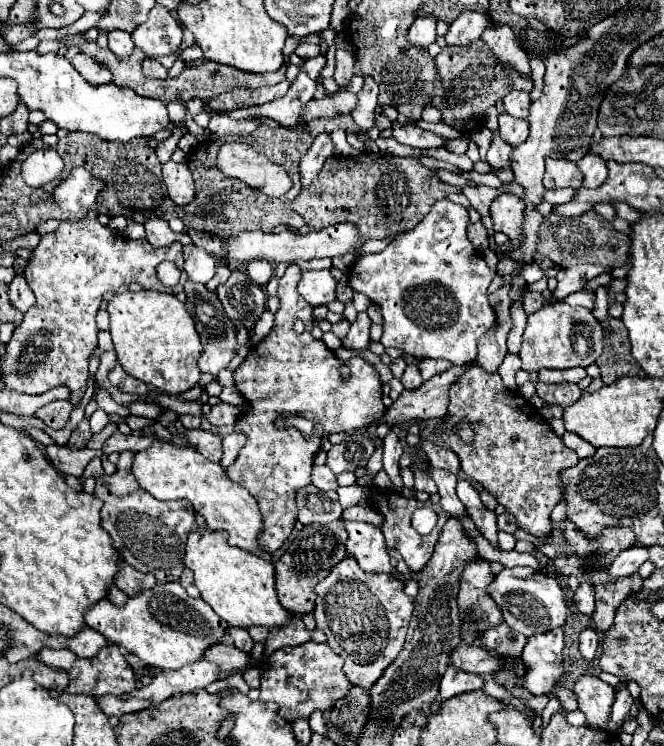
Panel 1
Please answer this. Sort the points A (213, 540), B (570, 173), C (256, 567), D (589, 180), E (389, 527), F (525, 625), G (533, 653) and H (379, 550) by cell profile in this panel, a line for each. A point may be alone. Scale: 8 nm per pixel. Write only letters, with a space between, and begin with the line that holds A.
A C
B
D
E
F
G
H

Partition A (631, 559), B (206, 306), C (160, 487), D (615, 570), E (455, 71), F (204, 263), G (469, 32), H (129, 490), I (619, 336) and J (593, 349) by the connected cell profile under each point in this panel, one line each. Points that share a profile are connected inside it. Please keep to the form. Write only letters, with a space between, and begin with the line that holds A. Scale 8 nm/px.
A D
B
C
E
F
G
H
I
J

